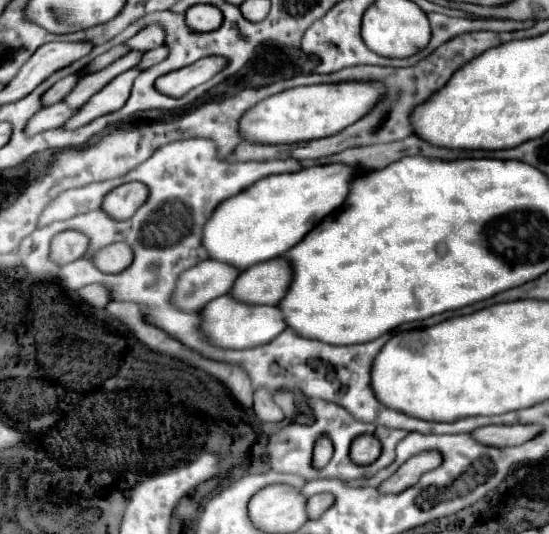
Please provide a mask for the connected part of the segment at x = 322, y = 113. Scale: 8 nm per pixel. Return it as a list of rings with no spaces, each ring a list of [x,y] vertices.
[[[334,83],[334,85],[310,85],[310,87],[294,87],[282,93],[276,93],[268,99],[258,101],[254,107],[244,111],[238,121],[238,131],[244,141],[260,143],[260,145],[280,145],[280,143],[300,143],[310,139],[320,139],[326,135],[336,135],[344,127],[358,121],[358,115],[366,115],[366,111],[378,99],[378,87],[370,87],[368,83]]]

